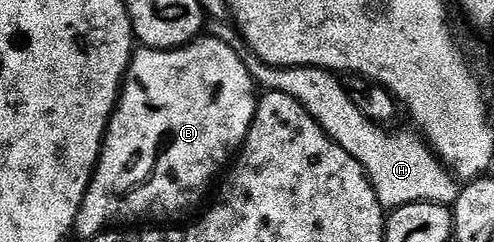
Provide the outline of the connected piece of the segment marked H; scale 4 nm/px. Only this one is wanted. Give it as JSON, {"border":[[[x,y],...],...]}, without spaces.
{"border":[[[255,61],[252,73],[255,83],[263,91],[279,90],[296,99],[314,117],[316,124],[320,124],[323,132],[360,163],[383,207],[397,208],[413,202],[439,202],[441,206],[453,207],[460,182],[443,166],[442,159],[417,133],[389,134],[386,131],[389,129],[364,116],[364,112],[352,104],[349,89],[343,83],[341,86],[331,71],[321,70],[319,66],[283,68]]]}

